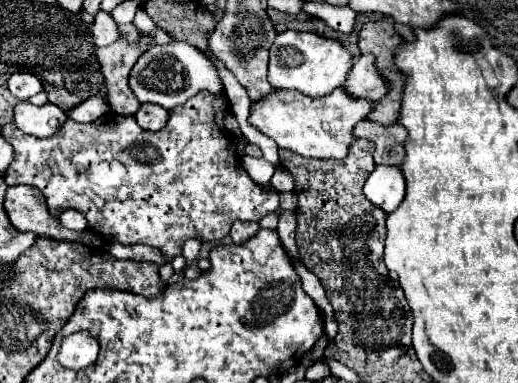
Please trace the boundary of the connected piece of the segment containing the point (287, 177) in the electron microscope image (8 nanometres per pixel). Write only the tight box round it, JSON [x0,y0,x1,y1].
[271,168,293,192]

